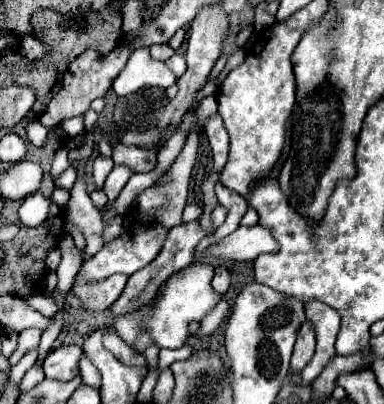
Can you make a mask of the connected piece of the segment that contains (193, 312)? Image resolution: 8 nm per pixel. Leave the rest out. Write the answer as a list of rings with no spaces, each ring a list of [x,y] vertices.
[[[205,264],[187,266],[173,276],[169,276],[161,288],[157,290],[157,296],[149,306],[143,306],[141,310],[135,310],[133,314],[123,314],[121,318],[115,318],[115,330],[123,338],[127,346],[131,346],[137,352],[147,350],[149,346],[159,348],[181,348],[189,338],[189,324],[193,320],[201,320],[219,300],[221,294],[217,294],[211,288],[213,268]]]

